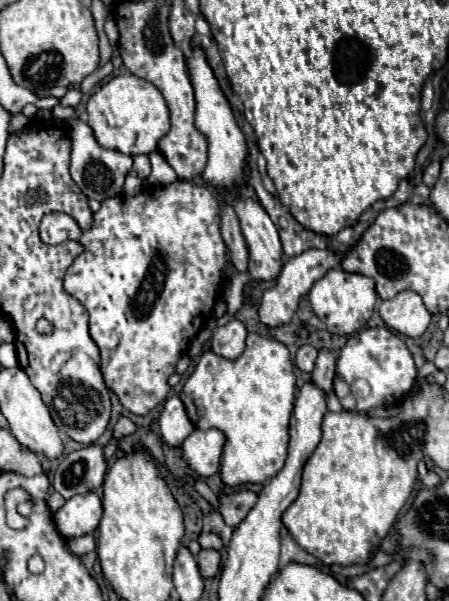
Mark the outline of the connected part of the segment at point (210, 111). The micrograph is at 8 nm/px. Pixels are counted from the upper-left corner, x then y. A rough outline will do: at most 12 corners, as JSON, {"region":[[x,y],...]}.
{"region":[[203,51],[189,59],[195,127],[207,137],[203,179],[233,187],[247,145]]}

